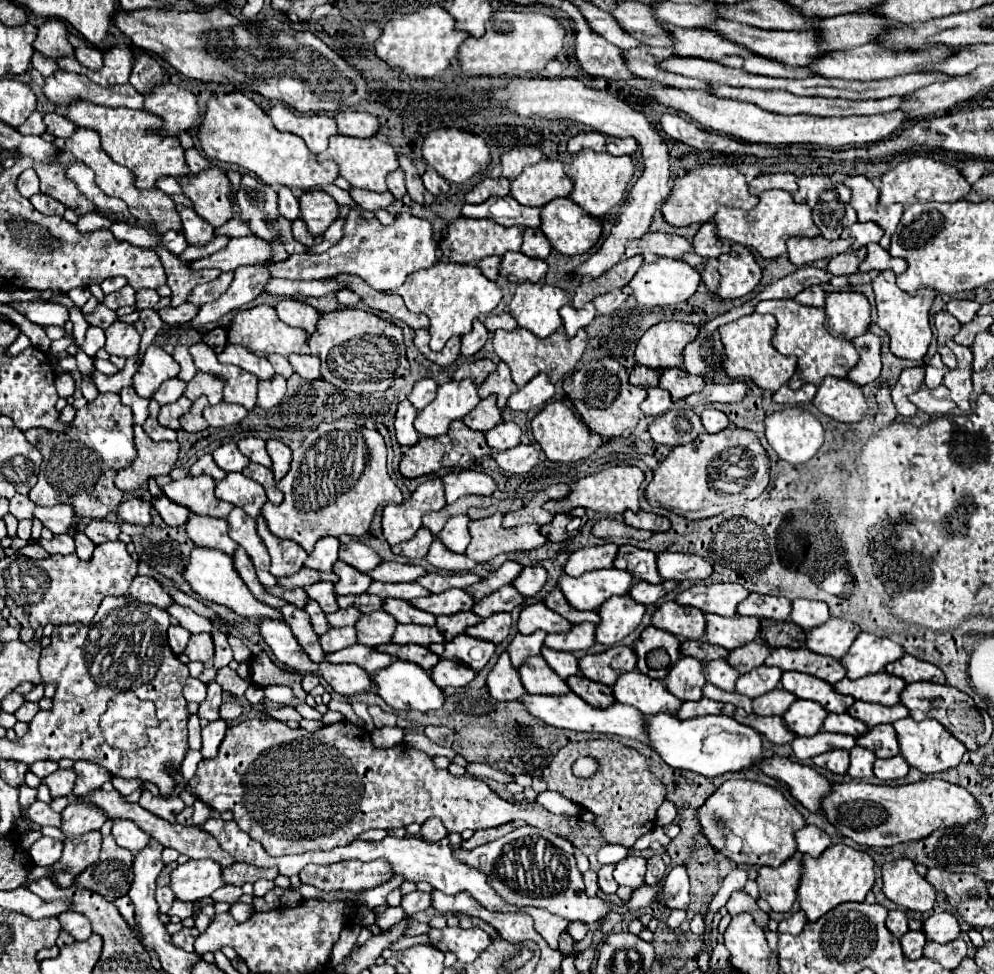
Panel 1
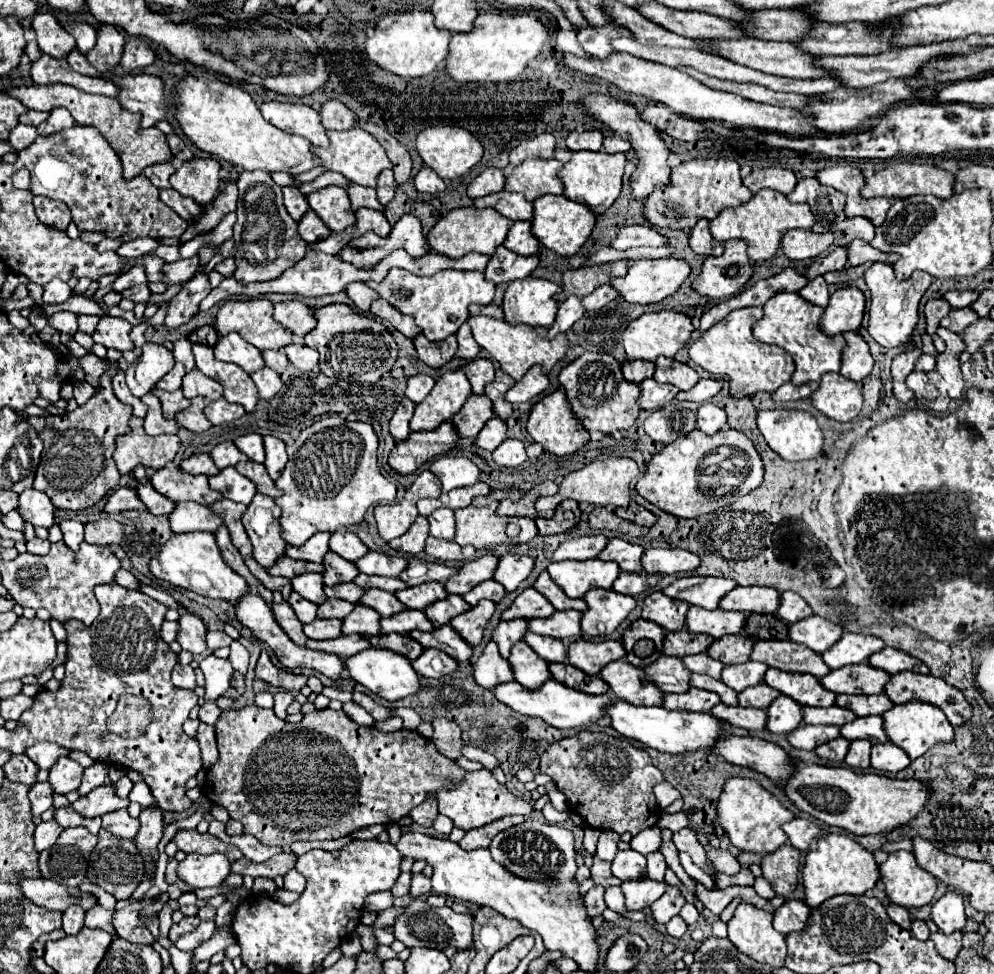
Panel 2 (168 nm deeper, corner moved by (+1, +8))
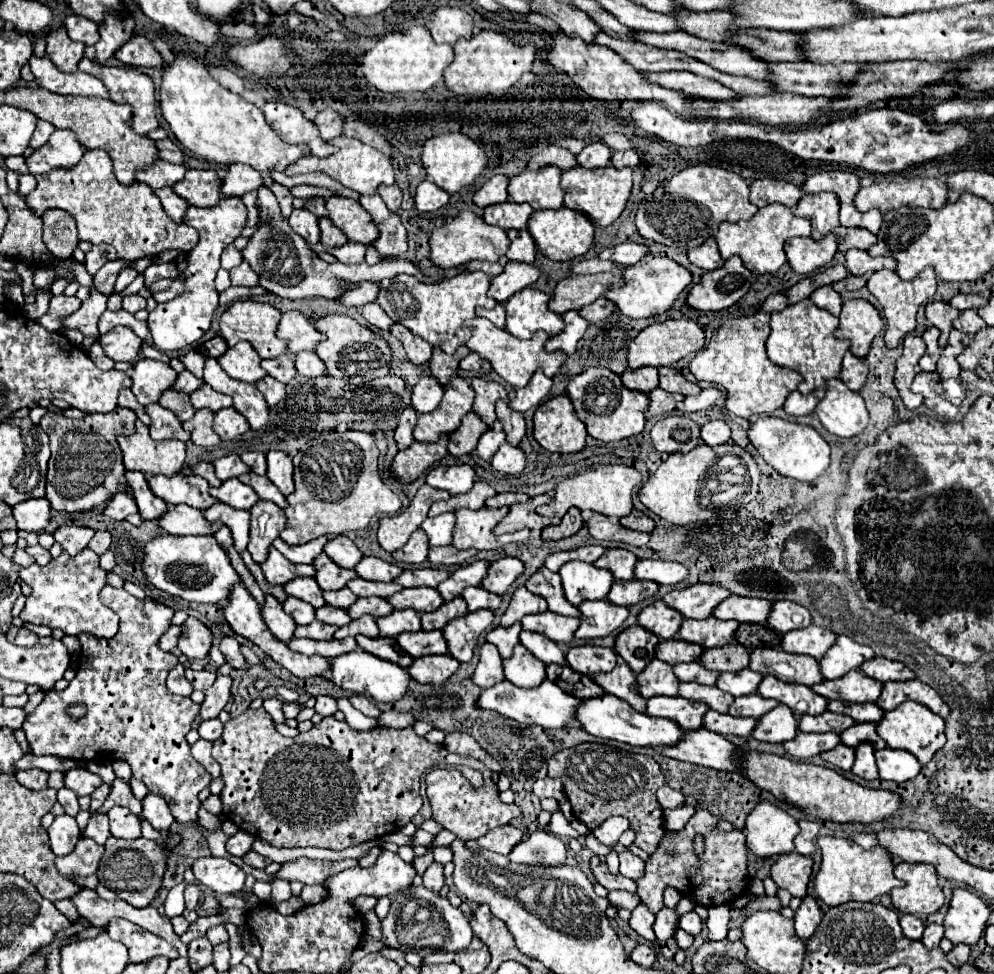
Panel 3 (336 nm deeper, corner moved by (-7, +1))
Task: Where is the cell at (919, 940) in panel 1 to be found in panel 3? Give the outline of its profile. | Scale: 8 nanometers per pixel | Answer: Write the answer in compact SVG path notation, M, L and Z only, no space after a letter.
M928 924L926 932L922 936L922 942L928 948L936 948L942 938L944 938L944 926L942 924Z

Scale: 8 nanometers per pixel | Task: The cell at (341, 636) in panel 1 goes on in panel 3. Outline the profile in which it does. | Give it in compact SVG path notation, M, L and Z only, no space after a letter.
M314 620L312 624L296 626L294 636L296 638L312 638L312 640L330 640L336 630L338 630L336 626L330 626L330 624L324 624L320 620Z

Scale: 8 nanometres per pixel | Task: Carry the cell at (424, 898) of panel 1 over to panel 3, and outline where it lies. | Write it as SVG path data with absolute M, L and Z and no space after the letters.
M432 862L428 868L426 868L426 872L424 872L424 886L428 888L428 890L434 890L434 892L440 892L442 890L442 886L444 886L444 872L442 872L442 864L438 864L438 862Z

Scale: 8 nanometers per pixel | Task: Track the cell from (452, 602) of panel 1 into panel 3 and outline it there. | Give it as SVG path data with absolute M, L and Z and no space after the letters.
M412 588L412 590L400 590L396 596L390 596L388 602L394 608L412 608L416 612L434 612L442 606L442 596L436 592L436 588Z

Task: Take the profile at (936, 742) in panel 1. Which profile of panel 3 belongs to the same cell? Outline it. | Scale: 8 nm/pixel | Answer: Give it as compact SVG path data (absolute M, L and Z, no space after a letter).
M904 702L900 708L884 712L884 718L876 726L878 736L888 744L888 748L898 748L898 750L908 750L918 758L918 762L924 766L932 760L932 756L944 746L946 736L944 736L944 720L936 716L932 710L924 708L922 704L916 702Z

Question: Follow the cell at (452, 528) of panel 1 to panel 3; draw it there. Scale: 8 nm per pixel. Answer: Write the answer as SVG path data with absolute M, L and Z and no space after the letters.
M440 514L436 518L426 518L420 528L430 538L430 546L448 546L452 544L454 524L456 524L454 514Z

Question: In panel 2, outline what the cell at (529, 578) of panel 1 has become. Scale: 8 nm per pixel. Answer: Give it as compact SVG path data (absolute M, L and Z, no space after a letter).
M506 555L500 557L498 569L494 571L494 579L504 585L506 591L514 591L524 579L530 577L534 569L534 559L526 555Z

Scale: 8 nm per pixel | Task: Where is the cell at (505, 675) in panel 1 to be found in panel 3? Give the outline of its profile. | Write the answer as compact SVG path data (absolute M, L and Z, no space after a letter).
M484 642L480 646L480 660L478 660L478 666L476 666L474 674L472 674L472 680L480 688L490 688L490 686L494 686L494 684L504 680L502 658L500 658L500 654L498 654L494 644Z

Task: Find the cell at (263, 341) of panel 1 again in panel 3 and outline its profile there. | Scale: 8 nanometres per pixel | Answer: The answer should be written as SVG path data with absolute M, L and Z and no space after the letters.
M238 300L234 302L222 316L220 316L220 334L208 342L202 344L202 352L210 358L220 358L228 346L236 346L240 340L246 340L252 344L252 348L258 352L260 358L276 358L286 352L284 340L276 338L276 328L280 322L280 312L272 304L256 302L256 300Z

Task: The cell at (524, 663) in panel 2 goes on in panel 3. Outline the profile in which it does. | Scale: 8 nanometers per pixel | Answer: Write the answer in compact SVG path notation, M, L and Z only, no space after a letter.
M522 644L514 648L512 658L504 660L504 678L520 688L534 688L546 678L546 666Z

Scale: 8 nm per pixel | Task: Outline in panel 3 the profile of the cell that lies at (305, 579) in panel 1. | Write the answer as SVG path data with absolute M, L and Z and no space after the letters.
M276 548L268 550L266 562L260 566L270 584L286 584L288 580L298 578L298 576L314 576L312 564L294 564L286 560Z

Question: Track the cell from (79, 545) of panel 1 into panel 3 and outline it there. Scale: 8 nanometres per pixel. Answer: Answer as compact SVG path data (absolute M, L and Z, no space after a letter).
M60 526L54 530L54 540L68 552L68 554L78 554L84 550L94 536L92 528L82 528L82 526Z

